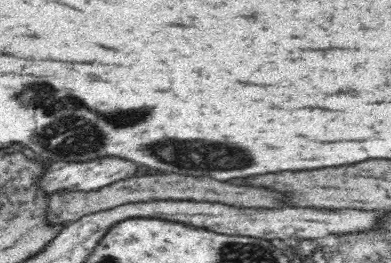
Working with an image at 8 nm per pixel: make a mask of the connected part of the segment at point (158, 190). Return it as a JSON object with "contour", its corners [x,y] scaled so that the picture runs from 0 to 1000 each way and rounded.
{"contour":[[[394,665],[394,673],[338,673],[312,688],[294,688],[263,715],[230,726],[199,722],[143,722],[125,741],[123,833],[133,848],[174,856],[210,821],[238,814],[261,798],[286,795],[320,772],[348,772],[358,764],[394,764],[394,757],[491,757],[491,764],[558,764],[578,779],[604,787],[716,787],[706,764],[706,741],[675,719],[650,711],[614,711],[568,696],[537,673],[481,673],[481,665]]]}

